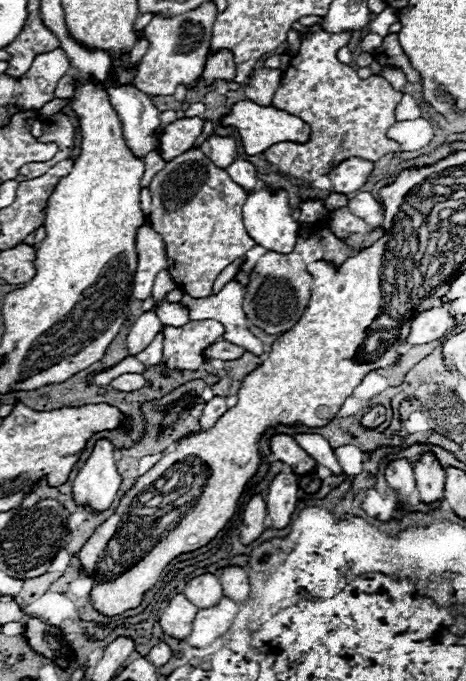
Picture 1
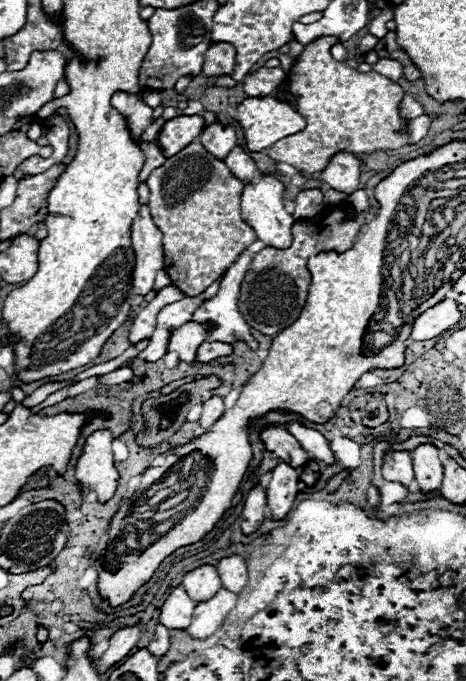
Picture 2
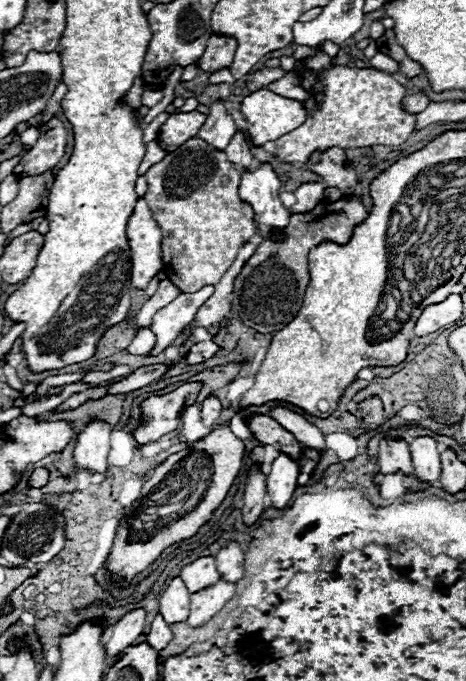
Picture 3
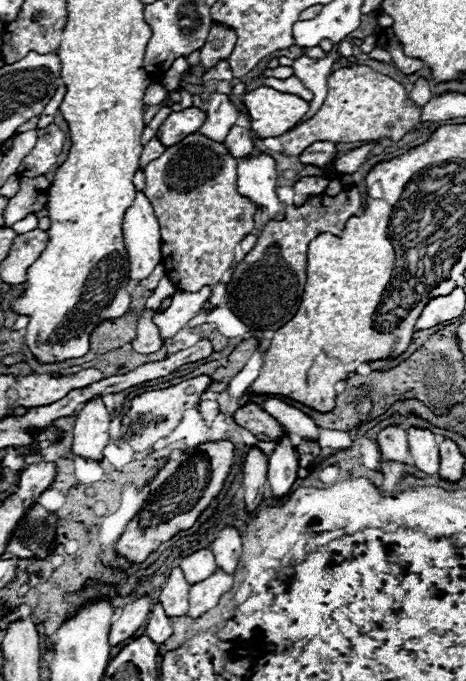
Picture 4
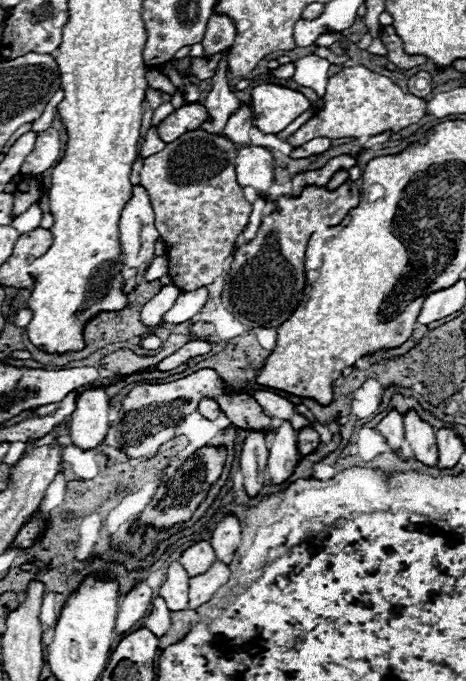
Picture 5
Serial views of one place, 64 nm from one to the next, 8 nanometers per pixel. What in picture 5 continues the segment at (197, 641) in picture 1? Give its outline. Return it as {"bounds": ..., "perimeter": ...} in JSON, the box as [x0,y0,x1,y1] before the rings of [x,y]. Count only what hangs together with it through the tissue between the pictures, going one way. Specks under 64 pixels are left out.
{"bounds":[190,560,228,608],"perimeter":[[[214,560],[208,572],[190,578],[190,608],[198,608],[200,604],[208,602],[210,596],[228,580],[228,576],[228,566],[220,560]]]}

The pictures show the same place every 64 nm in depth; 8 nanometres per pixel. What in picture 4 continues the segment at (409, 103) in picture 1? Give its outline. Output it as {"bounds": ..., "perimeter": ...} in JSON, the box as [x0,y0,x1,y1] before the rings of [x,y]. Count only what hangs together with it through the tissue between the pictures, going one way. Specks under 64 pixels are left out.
{"bounds":[410,78,430,106],"perimeter":[[[418,78],[416,82],[414,82],[414,86],[412,86],[412,92],[410,92],[410,98],[414,100],[414,102],[418,102],[420,106],[424,106],[428,100],[430,100],[430,86],[428,86],[428,80],[426,78]]]}

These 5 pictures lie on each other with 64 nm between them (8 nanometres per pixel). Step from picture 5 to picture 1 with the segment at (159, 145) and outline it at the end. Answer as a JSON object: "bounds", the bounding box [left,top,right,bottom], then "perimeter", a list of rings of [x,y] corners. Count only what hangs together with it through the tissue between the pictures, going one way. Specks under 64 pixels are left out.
{"bounds":[142,150,166,186],"perimeter":[[[158,150],[148,152],[148,156],[144,158],[144,162],[146,162],[146,172],[144,172],[144,176],[142,176],[142,186],[148,186],[150,180],[152,180],[152,176],[154,176],[156,172],[160,172],[166,162],[162,160],[162,156],[160,156]]]}

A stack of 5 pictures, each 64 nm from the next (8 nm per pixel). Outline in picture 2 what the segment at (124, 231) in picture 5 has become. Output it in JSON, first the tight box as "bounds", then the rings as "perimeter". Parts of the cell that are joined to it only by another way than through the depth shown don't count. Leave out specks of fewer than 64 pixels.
{"bounds":[130,204,164,294],"perimeter":[[[142,204],[138,208],[138,216],[130,228],[130,240],[134,246],[134,272],[132,286],[136,294],[148,294],[154,286],[156,274],[164,268],[164,248],[162,248],[162,232],[156,228],[150,208]]]}

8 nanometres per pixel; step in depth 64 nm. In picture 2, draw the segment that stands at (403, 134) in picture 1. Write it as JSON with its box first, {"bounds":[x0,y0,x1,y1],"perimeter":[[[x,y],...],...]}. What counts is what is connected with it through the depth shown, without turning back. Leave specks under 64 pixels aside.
{"bounds":[408,114,432,142],"perimeter":[[[422,114],[422,116],[414,118],[410,122],[410,138],[408,138],[408,142],[418,142],[420,138],[424,138],[428,128],[430,128],[430,122],[432,122],[432,118],[428,114]]]}

